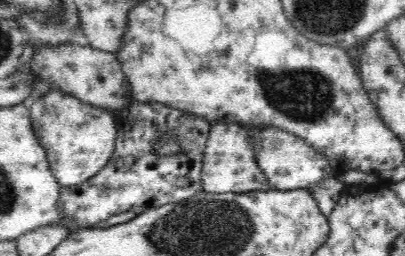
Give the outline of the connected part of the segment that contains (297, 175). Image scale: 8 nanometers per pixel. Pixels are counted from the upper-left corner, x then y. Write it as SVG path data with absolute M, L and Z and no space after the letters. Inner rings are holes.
M267 128L265 136L263 136L263 148L271 154L257 154L257 163L265 173L265 177L269 180L271 186L277 191L289 191L298 189L311 189L313 185L321 182L322 178L335 173L333 167L329 163L329 159L322 153L313 149L303 139L295 137L291 133L281 131L279 129ZM272 141L280 141L279 148L272 146Z

